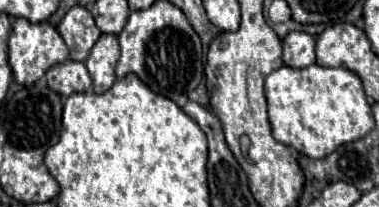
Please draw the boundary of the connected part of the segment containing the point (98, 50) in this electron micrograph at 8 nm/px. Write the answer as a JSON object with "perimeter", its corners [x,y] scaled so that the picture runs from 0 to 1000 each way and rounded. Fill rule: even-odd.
{"perimeter":[[[266,164],[266,184],[251,203],[235,280],[224,290],[240,386],[245,386],[245,435],[256,454],[282,444],[298,415],[298,396],[309,386],[309,367],[303,367],[309,290],[314,290],[309,174]]]}

